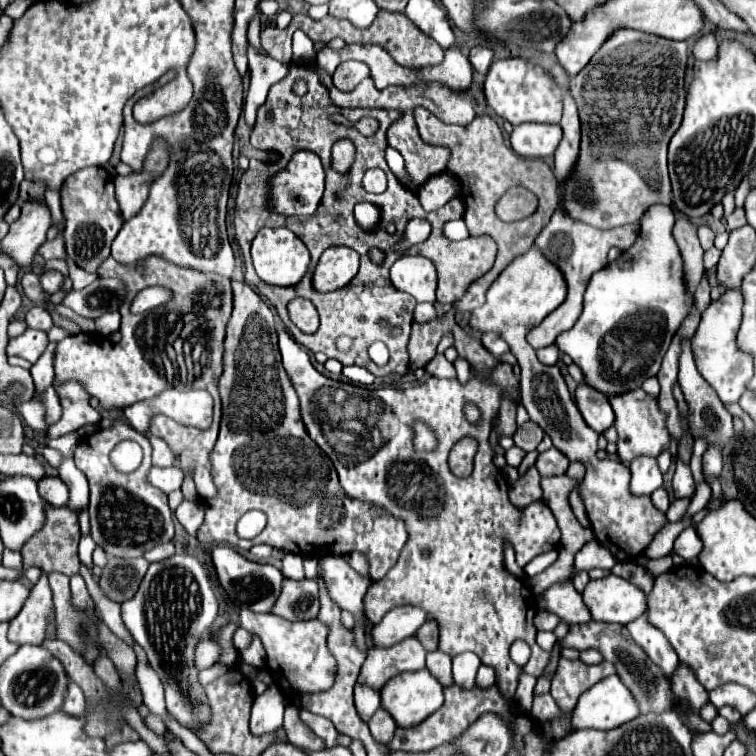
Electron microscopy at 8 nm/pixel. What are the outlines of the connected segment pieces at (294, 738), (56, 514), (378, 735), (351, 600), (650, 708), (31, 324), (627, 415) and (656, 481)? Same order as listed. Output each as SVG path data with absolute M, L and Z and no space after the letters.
M290 704L286 708L284 714L284 730L286 736L290 740L290 744L298 746L298 748L308 748L308 750L324 750L326 744L322 738L314 736L314 732L310 732L310 728L306 728L300 718L298 718L298 706Z
M46 506L46 520L44 526L22 546L22 572L36 566L42 572L60 572L66 576L72 576L80 568L78 560L78 540L80 540L80 526L78 526L78 514L70 508L54 508Z
M380 706L374 716L368 720L368 726L370 726L370 732L372 736L382 742L382 744L388 744L390 742L390 736L394 736L394 728L396 728L396 722L394 718Z
M325 556L321 560L322 578L328 586L328 596L354 616L354 642L358 648L368 652L366 640L366 618L364 618L364 596L370 586L370 580L362 580L342 556Z
M604 622L570 624L568 634L560 640L560 648L576 648L580 652L586 648L600 650L606 660L618 666L618 676L630 688L630 692L634 692L634 698L638 698L638 704L642 706L642 714L672 710L676 698L670 692L670 684L666 684L666 678L662 676L660 668L644 654L644 650L632 640L632 636L622 624L604 624Z
M36 306L26 314L26 322L28 322L28 328L42 330L42 332L48 332L54 326L50 314L44 308L36 308Z
M644 390L638 392L628 392L626 396L614 396L610 400L616 420L614 428L618 432L618 458L628 466L634 458L648 456L648 458L658 458L664 450L670 448L670 434L666 432L662 416L658 416L658 400L648 396Z
M634 460L630 464L632 470L632 480L630 480L630 490L634 496L650 496L654 490L662 486L662 472L656 464L656 460Z

